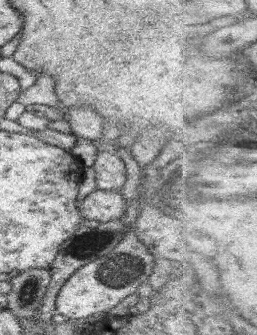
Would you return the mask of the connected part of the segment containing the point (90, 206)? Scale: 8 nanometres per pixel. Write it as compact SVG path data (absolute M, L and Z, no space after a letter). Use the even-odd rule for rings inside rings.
M94 190L80 200L79 213L85 219L97 220L100 223L120 218L125 212L125 199L114 190Z

